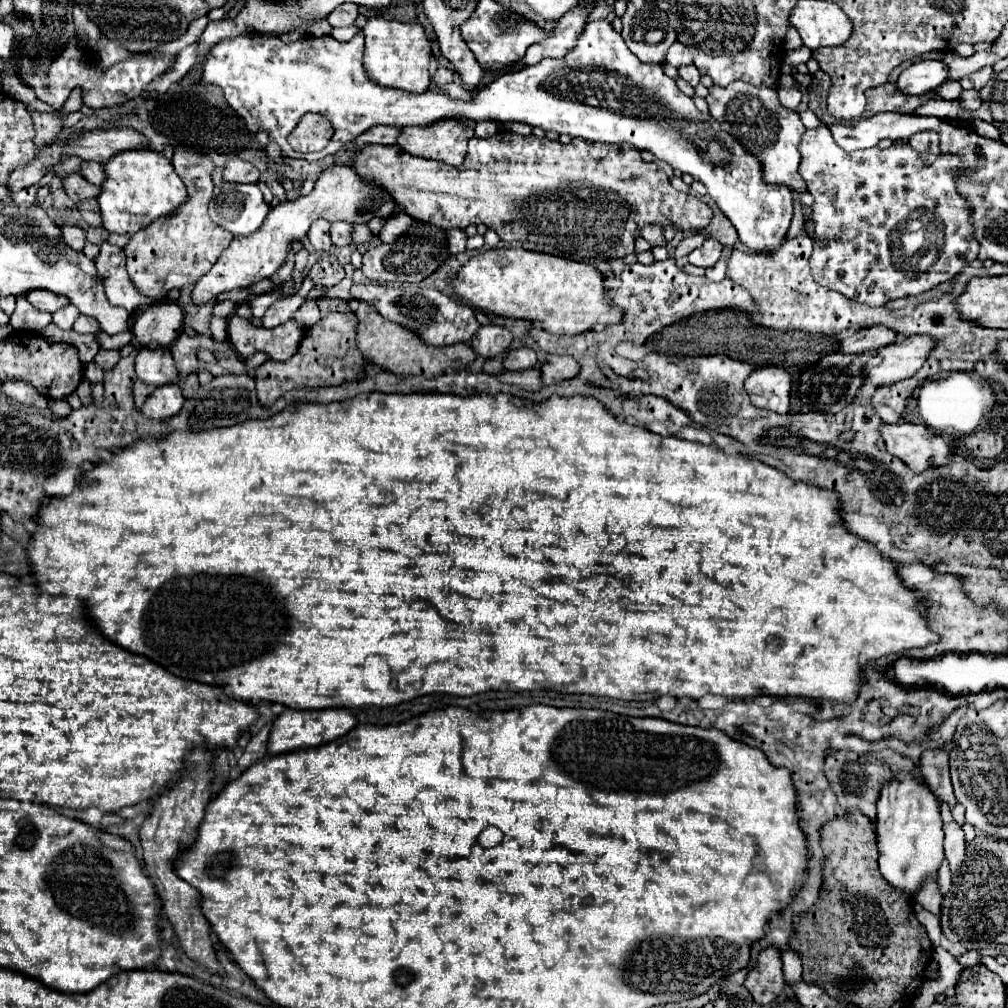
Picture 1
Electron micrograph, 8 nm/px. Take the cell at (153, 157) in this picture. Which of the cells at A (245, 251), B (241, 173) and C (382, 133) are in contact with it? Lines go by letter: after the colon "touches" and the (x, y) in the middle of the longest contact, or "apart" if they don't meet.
A: apart
B: apart
C: apart

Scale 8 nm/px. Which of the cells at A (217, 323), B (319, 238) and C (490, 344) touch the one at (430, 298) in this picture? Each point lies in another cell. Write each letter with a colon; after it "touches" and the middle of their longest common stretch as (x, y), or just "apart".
A: apart
B: apart
C: touches (475, 334)

